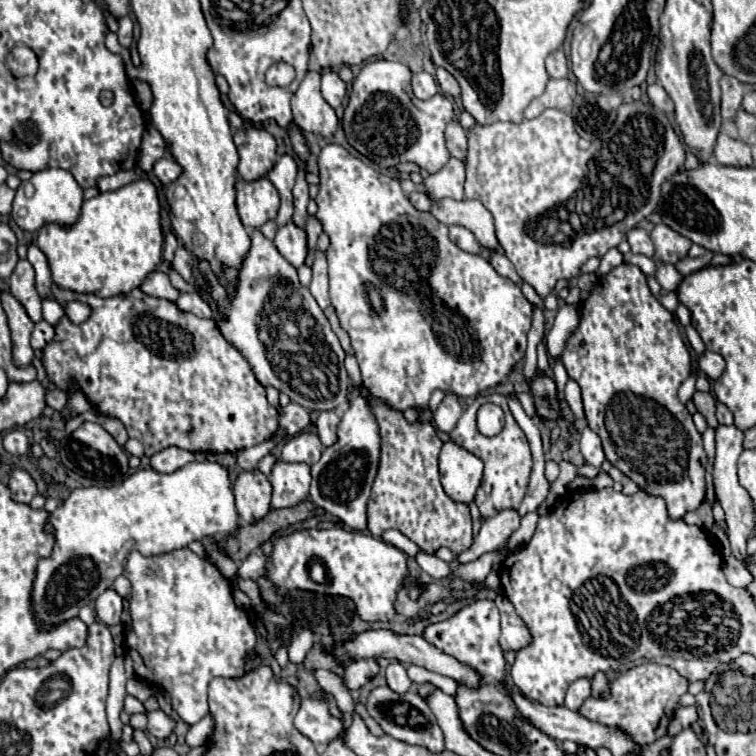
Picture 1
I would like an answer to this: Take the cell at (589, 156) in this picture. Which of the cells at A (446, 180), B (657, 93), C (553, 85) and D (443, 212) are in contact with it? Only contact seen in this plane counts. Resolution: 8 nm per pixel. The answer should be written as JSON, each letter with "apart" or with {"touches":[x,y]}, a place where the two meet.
{"A":{"touches":[465,179]},"B":{"touches":[656,108]},"C":{"touches":[547,109]},"D":{"touches":[490,213]}}

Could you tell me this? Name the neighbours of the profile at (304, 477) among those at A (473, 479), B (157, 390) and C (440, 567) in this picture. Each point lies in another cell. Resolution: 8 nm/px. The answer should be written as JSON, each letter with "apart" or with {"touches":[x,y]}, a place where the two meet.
{"A":"apart","B":"apart","C":"apart"}

